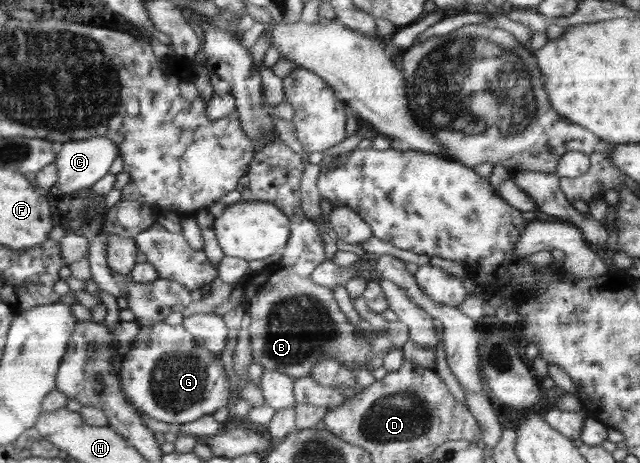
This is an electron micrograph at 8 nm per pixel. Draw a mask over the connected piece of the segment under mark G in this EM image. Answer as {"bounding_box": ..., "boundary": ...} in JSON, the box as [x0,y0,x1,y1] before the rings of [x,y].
{"bounding_box":[119,321,230,425],"boundary":[[[163,321],[155,325],[140,326],[133,347],[129,352],[124,353],[119,371],[123,394],[148,418],[180,425],[197,421],[204,416],[213,415],[228,404],[230,381],[220,358],[220,355],[203,349],[183,324],[173,326]]]}

